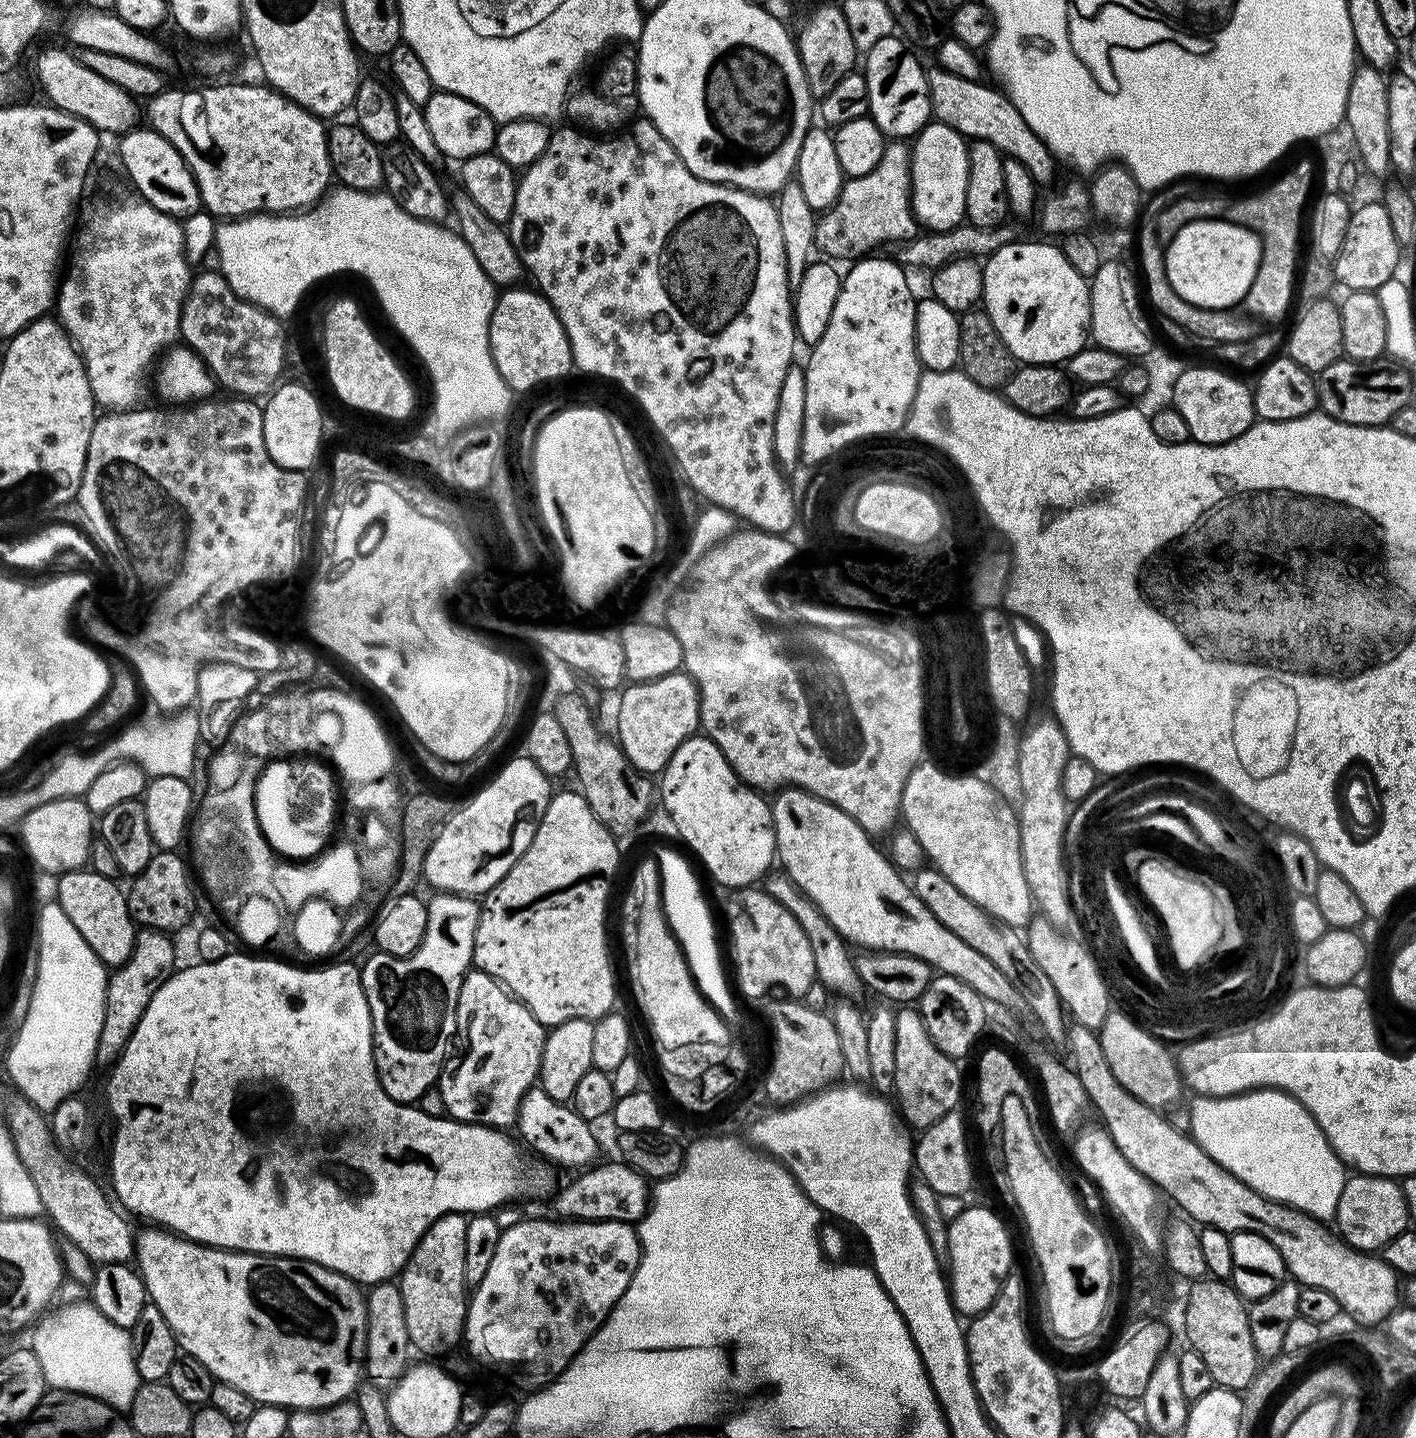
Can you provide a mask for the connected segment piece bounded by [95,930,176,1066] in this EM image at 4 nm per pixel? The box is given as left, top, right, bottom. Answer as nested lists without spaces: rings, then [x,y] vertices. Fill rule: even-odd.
[[[137,931],[134,936],[132,953],[130,953],[128,960],[107,977],[104,985],[102,1030],[96,1047],[95,1063],[97,1065],[111,1066],[115,1064],[134,1026],[138,1024],[138,1018],[142,1016],[150,1002],[154,985],[173,967],[171,964],[176,952],[168,940],[171,939],[163,932]]]

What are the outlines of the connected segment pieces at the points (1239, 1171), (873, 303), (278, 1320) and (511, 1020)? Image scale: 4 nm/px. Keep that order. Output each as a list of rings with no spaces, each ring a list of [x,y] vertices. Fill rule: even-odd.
[[[1261,1089],[1241,1092],[1239,1096],[1201,1097],[1193,1101],[1187,1125],[1190,1135],[1209,1158],[1218,1162],[1218,1166],[1237,1176],[1246,1186],[1268,1200],[1289,1204],[1305,1216],[1321,1222],[1331,1221],[1335,1217],[1338,1198],[1342,1198],[1344,1189],[1346,1165],[1328,1145],[1328,1139],[1311,1114],[1293,1096],[1275,1089]]]
[[[864,258],[853,263],[843,277],[834,314],[826,326],[826,334],[811,349],[804,368],[806,378],[806,410],[802,426],[802,446],[807,461],[820,460],[840,445],[860,438],[862,434],[890,432],[900,426],[905,409],[916,402],[922,369],[916,356],[916,305],[908,280],[888,260]]]
[[[148,1226],[145,1232],[137,1231],[134,1236],[134,1267],[140,1273],[140,1280],[144,1284],[147,1299],[158,1310],[162,1310],[162,1318],[170,1326],[170,1330],[176,1336],[179,1351],[186,1356],[198,1358],[202,1366],[206,1366],[209,1374],[219,1383],[229,1384],[257,1405],[274,1404],[285,1410],[298,1408],[321,1407],[324,1395],[328,1388],[344,1388],[348,1384],[348,1371],[352,1364],[348,1361],[348,1347],[352,1344],[352,1335],[356,1327],[362,1324],[362,1292],[348,1277],[338,1274],[321,1264],[311,1264],[308,1260],[293,1260],[290,1256],[264,1256],[260,1252],[233,1252],[226,1248],[212,1248],[209,1244],[199,1244],[197,1240],[187,1240],[184,1236],[178,1236],[171,1230],[165,1230],[160,1226]]]
[[[469,970],[464,976],[454,1014],[450,1055],[440,1068],[440,1100],[449,1117],[461,1124],[486,1124],[489,1128],[508,1130],[517,1123],[520,1099],[537,1083],[540,1058],[544,1049],[545,1025],[539,1024],[526,1006],[505,991],[485,972]]]

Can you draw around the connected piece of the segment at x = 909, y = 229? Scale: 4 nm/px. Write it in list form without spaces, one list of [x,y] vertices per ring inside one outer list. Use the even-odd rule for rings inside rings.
[[[892,142],[887,145],[884,161],[870,175],[845,183],[840,199],[827,215],[817,219],[814,244],[829,256],[825,256],[829,261],[856,262],[883,244],[911,241],[917,232],[912,214],[912,153],[907,143]]]

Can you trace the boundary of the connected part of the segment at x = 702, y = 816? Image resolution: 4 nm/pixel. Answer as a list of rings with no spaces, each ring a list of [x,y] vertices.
[[[703,734],[684,740],[659,777],[658,791],[663,809],[673,816],[679,839],[692,847],[693,854],[722,887],[748,890],[769,875],[768,867],[777,859],[772,804],[740,783],[713,740]]]

